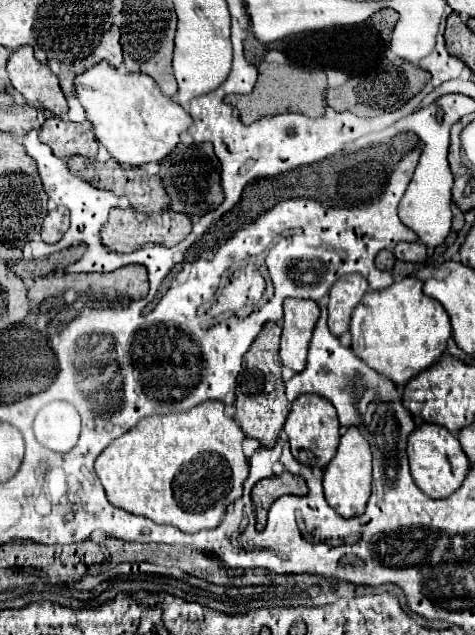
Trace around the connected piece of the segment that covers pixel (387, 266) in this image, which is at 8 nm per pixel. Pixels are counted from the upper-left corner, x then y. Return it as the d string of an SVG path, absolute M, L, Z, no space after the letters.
M389 250L379 252L379 254L377 254L375 264L377 264L377 268L379 268L379 270L391 270L391 268L393 268L393 264L395 264L395 256L393 256L393 252L389 252Z

